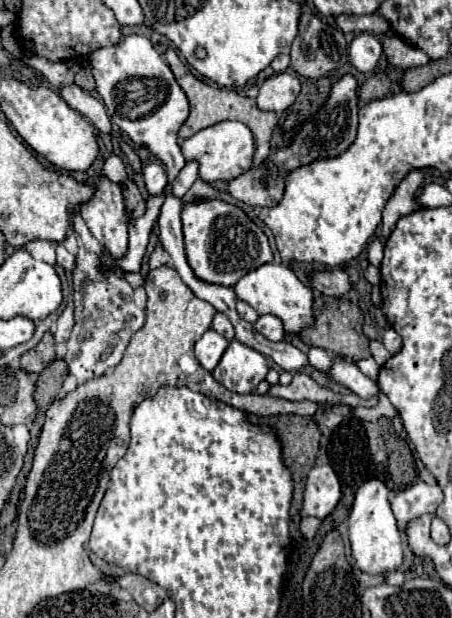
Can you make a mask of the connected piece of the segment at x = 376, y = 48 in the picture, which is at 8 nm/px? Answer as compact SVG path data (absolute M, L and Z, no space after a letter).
M369 33L357 35L349 45L349 59L361 73L373 71L381 59L381 55L383 55L381 41Z

